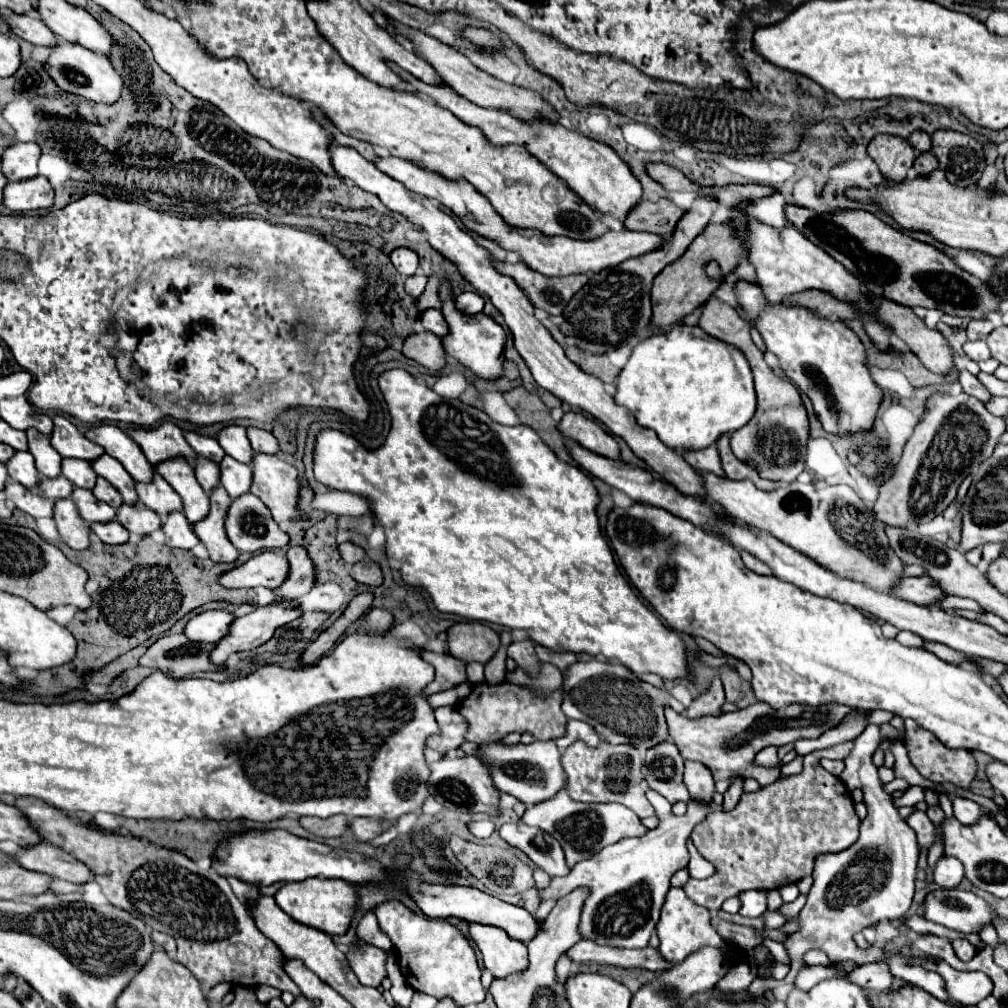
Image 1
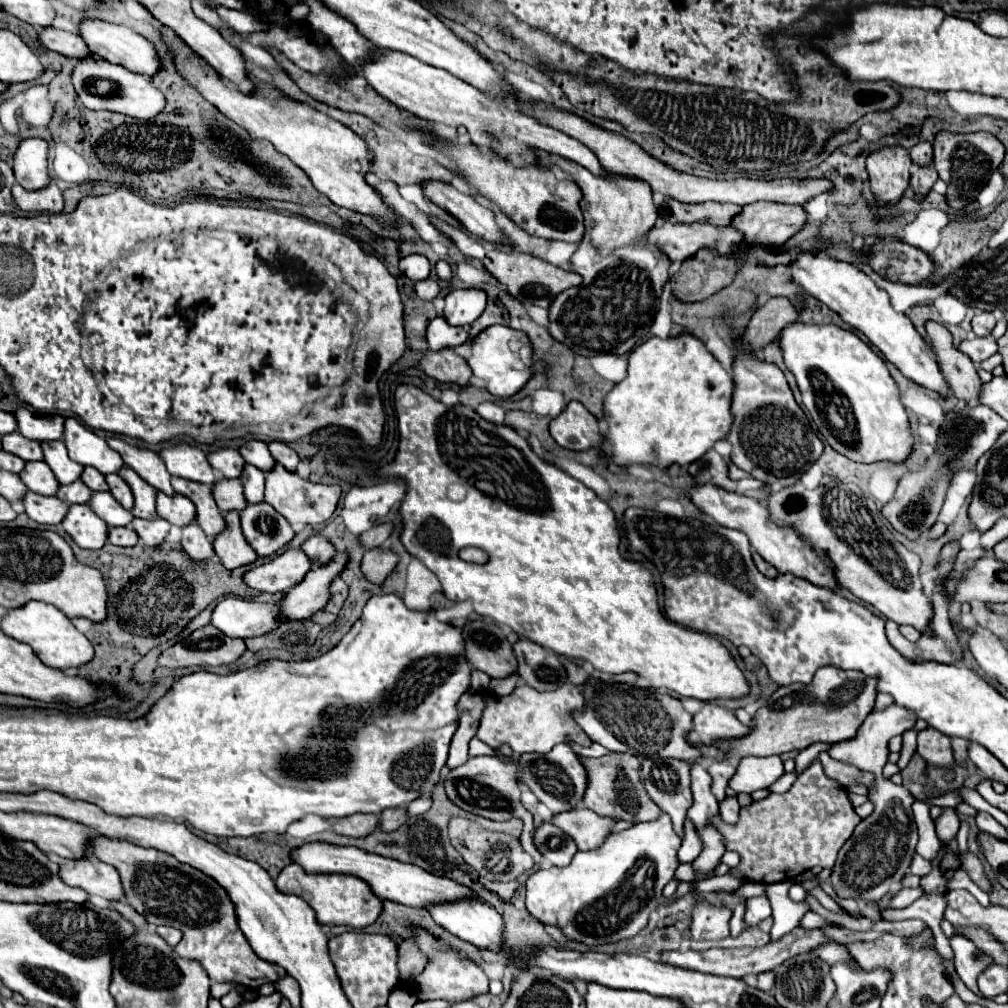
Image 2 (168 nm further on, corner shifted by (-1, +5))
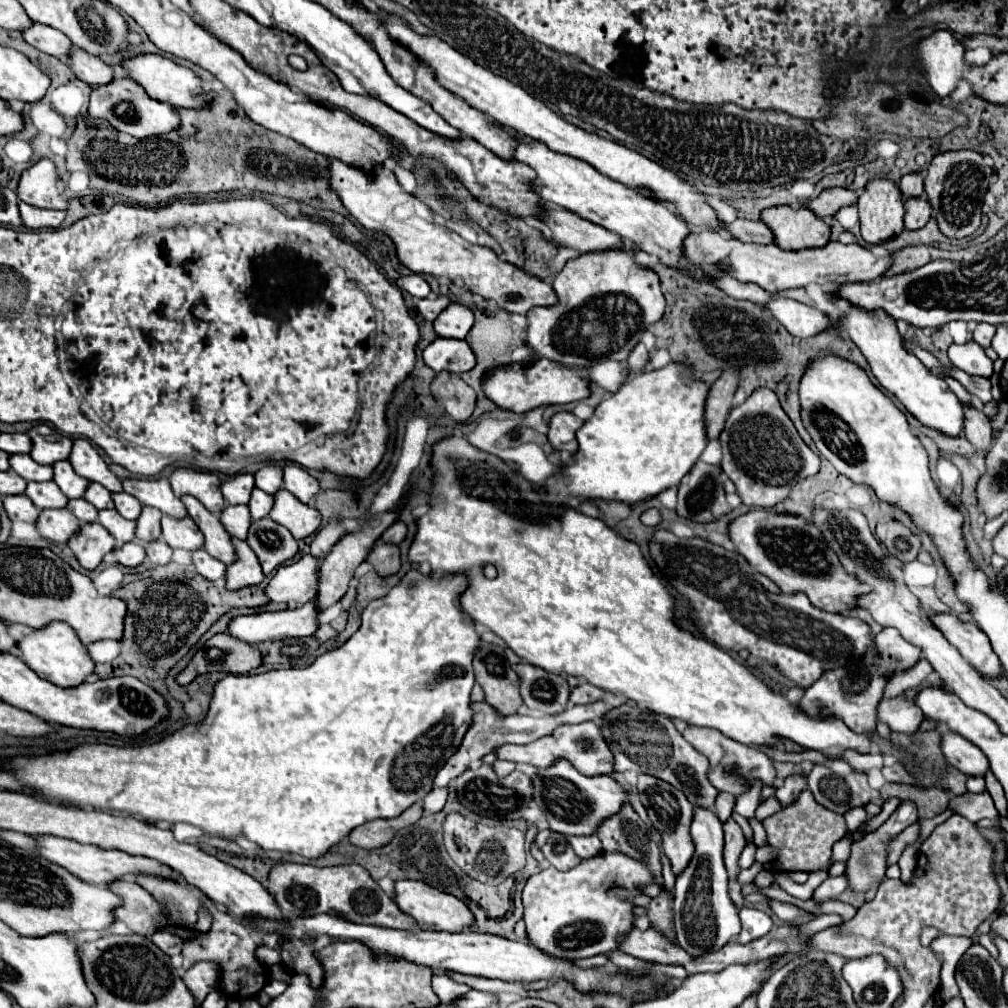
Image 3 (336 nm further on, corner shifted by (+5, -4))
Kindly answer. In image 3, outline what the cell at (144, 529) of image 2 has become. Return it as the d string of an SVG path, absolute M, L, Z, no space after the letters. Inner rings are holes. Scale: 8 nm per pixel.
M154 539L154 541L148 541L144 545L146 549L146 559L154 565L166 565L170 561L170 555L172 555L172 549L168 543L164 543L162 539Z

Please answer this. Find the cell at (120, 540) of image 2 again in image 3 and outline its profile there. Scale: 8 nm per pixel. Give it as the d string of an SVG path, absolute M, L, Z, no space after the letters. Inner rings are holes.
M138 541L124 543L124 545L116 547L112 553L114 553L116 561L120 565L124 565L124 567L136 567L136 565L140 565L144 561L144 555L146 555L142 543L138 543Z

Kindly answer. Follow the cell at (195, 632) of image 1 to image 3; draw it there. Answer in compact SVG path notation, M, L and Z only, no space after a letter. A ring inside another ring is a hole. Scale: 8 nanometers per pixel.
M306 603L300 609L262 611L254 615L238 615L228 623L228 633L248 645L262 641L280 641L286 637L306 637L318 627L318 611L314 603Z

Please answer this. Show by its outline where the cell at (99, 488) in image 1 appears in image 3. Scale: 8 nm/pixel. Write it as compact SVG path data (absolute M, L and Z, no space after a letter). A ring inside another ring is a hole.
M120 491L120 493L112 493L112 499L114 499L114 505L118 509L118 513L126 519L138 519L140 515L140 509L142 509L142 503L138 503L138 499L134 499L132 495L128 495L126 491Z

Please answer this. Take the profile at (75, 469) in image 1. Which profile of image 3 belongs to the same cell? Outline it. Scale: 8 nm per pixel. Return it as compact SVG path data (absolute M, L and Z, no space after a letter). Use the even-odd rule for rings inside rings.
M90 483L88 485L88 489L84 493L84 499L90 501L96 509L110 509L110 507L114 507L110 491L106 491L106 487L102 487L98 483Z

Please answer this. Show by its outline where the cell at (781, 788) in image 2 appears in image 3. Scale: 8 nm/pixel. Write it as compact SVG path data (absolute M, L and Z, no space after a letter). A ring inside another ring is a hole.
M768 797L768 799L764 799L764 801L758 805L758 809L756 809L756 817L762 821L762 819L770 817L774 811L778 811L780 807L782 807L782 805L778 803L776 797Z

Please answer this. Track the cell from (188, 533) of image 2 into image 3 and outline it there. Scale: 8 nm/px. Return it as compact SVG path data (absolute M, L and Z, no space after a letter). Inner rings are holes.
M196 549L192 551L192 561L194 561L194 567L196 571L210 579L210 581L216 581L216 579L224 579L224 573L226 573L226 565L214 557L210 557L204 549Z

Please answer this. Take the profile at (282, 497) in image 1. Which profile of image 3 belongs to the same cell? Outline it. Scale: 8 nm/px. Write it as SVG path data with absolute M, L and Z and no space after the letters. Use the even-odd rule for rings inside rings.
M278 489L274 493L274 507L268 513L268 517L284 525L294 539L304 539L312 535L322 521L322 515L316 507L300 503L300 499L296 499L286 489Z

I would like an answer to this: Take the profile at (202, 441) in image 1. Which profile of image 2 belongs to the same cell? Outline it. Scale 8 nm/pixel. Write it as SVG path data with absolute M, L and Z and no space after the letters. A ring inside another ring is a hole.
M220 448L216 452L210 452L208 462L222 478L240 478L246 466L246 460L240 456L240 452L232 448Z

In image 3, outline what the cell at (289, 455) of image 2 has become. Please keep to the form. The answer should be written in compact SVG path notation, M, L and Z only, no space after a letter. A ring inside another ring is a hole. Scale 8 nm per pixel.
M286 463L282 471L284 471L284 487L292 495L296 495L302 503L310 503L312 497L320 491L318 481L312 475L308 475L302 467L298 467L296 463Z

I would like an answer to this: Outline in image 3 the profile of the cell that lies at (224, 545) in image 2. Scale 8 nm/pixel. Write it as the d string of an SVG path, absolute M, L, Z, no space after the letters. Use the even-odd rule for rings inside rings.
M232 537L232 545L236 551L236 561L226 565L226 589L240 589L244 585L258 585L264 579L260 563L250 551L248 543Z

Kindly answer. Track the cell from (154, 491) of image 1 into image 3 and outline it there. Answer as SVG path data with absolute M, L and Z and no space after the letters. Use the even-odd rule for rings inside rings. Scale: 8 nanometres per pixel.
M164 515L162 517L162 539L170 545L170 547L180 547L180 549L200 549L204 545L204 537L200 533L200 529L196 527L196 523L190 519L190 515L186 515L184 519L174 519Z

